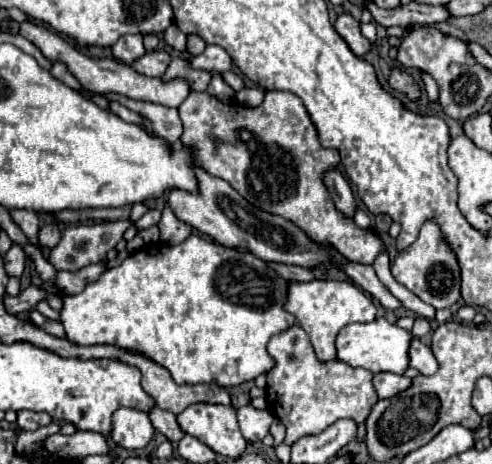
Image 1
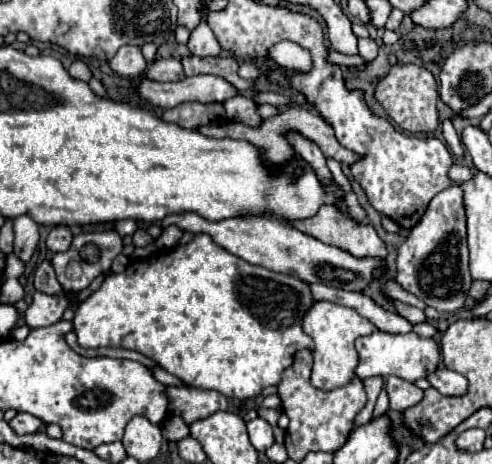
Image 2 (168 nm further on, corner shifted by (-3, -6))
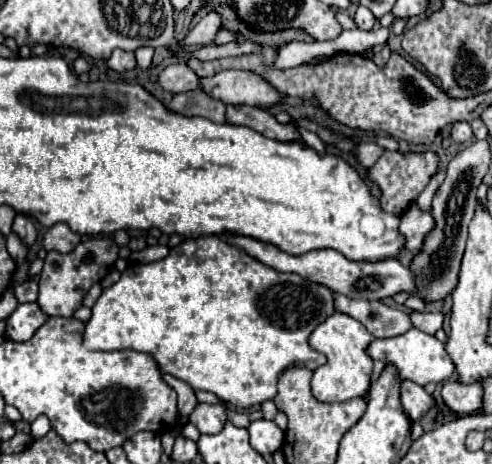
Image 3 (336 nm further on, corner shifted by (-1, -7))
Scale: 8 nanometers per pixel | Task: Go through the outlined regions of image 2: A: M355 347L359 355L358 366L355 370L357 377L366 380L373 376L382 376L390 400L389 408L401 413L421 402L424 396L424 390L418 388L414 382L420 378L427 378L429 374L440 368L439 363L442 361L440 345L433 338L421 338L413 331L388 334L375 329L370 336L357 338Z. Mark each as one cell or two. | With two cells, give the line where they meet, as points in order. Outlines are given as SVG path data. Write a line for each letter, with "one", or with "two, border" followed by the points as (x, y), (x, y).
A: two, border (385, 379), (388, 375), (392, 374), (413, 383)

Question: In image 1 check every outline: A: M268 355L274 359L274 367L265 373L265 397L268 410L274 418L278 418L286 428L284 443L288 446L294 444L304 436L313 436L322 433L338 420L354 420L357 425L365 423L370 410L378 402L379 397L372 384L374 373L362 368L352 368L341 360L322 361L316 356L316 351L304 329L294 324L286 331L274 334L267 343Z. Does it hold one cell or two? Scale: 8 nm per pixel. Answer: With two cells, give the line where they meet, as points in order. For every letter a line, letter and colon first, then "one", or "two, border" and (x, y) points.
A: one

